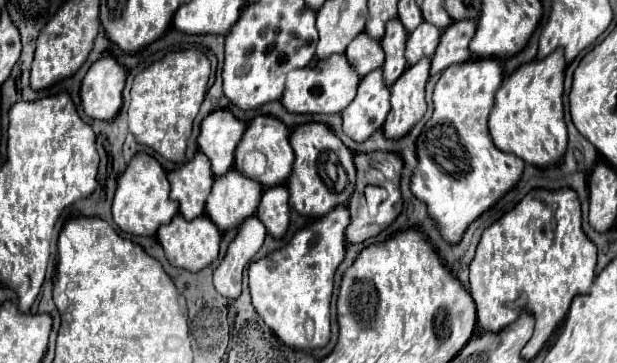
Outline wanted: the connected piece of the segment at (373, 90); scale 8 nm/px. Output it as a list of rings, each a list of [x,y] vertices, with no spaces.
[[[374,69],[360,81],[354,101],[342,111],[344,133],[356,141],[364,141],[384,125],[388,111],[390,89],[384,83],[382,71]]]

